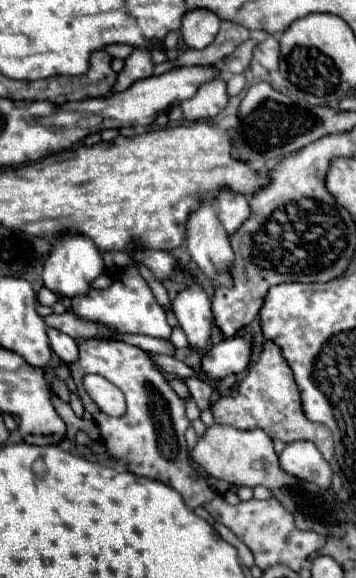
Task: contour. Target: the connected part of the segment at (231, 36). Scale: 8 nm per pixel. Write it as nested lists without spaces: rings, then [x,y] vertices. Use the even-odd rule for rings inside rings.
[[[221,21],[221,29],[211,45],[205,49],[187,49],[177,59],[165,61],[155,65],[155,75],[167,73],[175,67],[191,67],[191,65],[213,65],[225,55],[231,55],[243,41],[249,39],[249,29],[233,23],[233,21]]]

